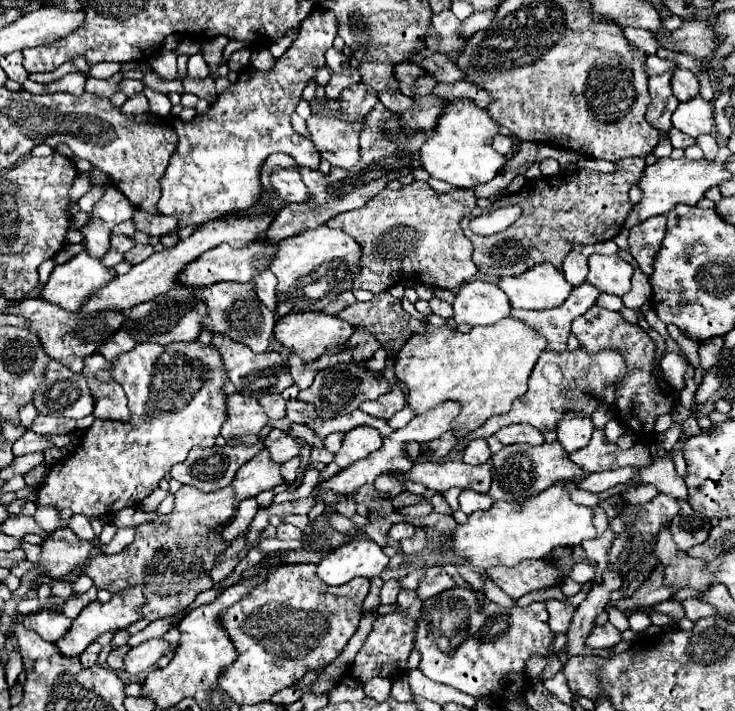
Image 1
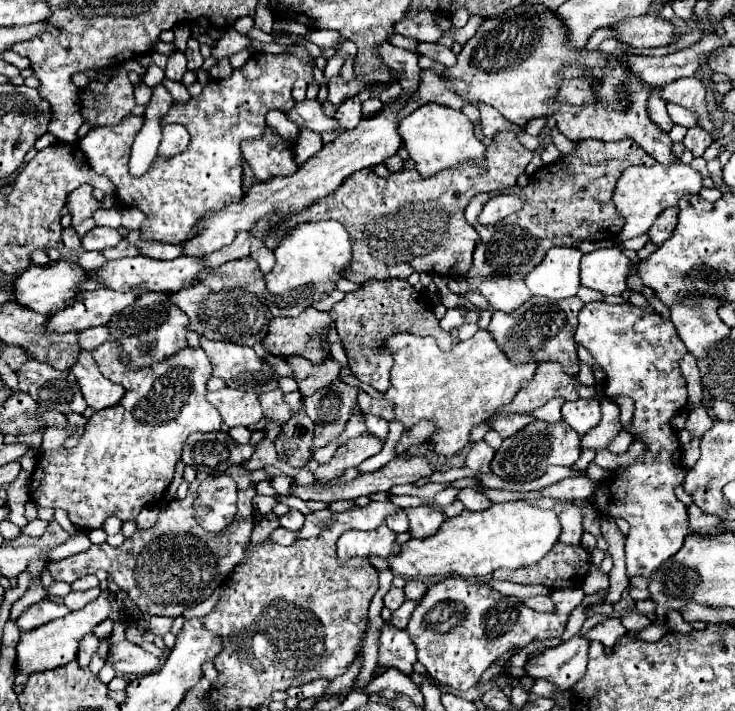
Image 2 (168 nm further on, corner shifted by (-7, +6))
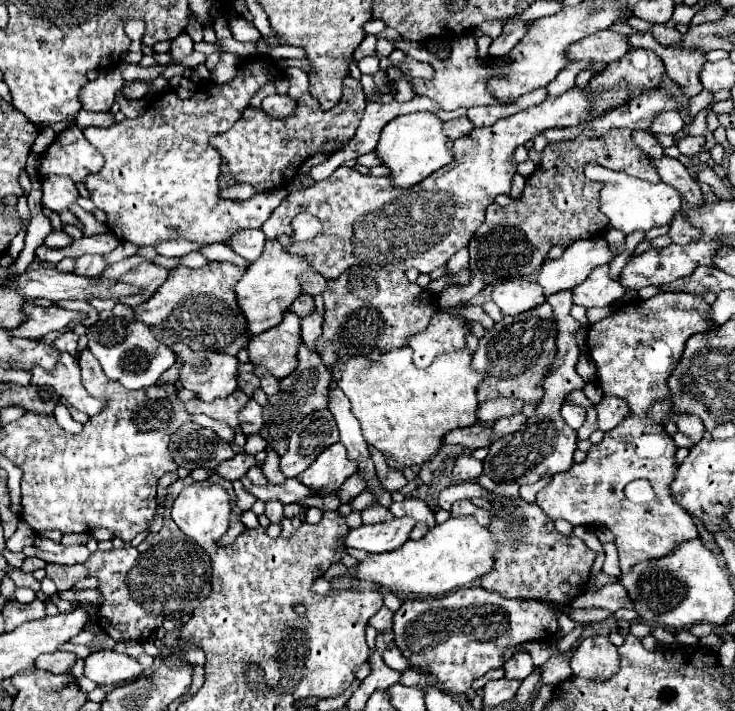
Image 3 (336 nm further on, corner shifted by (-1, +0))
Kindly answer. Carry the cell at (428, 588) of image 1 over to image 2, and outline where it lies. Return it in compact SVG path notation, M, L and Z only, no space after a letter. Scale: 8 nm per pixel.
M408 580L404 586L404 596L406 600L420 600L426 592L428 584L426 582L416 582L416 580Z

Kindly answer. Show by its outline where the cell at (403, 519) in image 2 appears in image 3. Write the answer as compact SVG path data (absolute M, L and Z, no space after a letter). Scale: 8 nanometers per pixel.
M374 504L362 512L364 524L378 524L378 522L390 522L390 520L394 520L394 516L390 514L388 508L384 508L380 504Z

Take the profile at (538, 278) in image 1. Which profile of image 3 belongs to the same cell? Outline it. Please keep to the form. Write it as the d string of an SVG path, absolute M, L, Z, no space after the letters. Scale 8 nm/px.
M604 238L578 240L570 244L560 258L548 258L540 268L536 282L544 288L544 296L572 290L588 278L592 268L608 264L610 260L612 254Z

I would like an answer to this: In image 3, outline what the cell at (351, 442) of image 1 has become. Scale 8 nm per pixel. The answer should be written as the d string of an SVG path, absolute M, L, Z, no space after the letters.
M342 442L328 446L300 476L296 476L304 486L312 490L332 492L342 486L342 482L356 474L358 468L354 460L346 456L346 448Z

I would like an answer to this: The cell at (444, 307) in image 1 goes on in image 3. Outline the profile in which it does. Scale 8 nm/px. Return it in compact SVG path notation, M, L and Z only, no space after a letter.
M614 128L596 140L588 136L578 136L574 140L548 142L542 150L542 162L526 180L522 196L512 200L508 206L500 206L494 202L486 208L486 220L478 228L478 232L474 232L468 246L470 282L446 288L446 292L438 300L440 310L468 302L488 284L538 272L540 264L554 244L562 242L568 246L576 240L606 236L612 224L606 220L606 214L600 212L602 184L584 176L584 168L590 162L596 162L616 172L644 174L644 180L650 182L660 180L660 176L650 166L648 156L634 144L632 130L628 128Z

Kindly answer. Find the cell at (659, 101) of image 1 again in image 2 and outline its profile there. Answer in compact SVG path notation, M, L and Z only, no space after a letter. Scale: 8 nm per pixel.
M660 90L652 92L650 98L648 98L648 118L652 118L652 122L656 122L656 126L662 130L662 132L670 132L670 128L674 126L672 120L668 118L668 112L666 112L666 102L660 98Z

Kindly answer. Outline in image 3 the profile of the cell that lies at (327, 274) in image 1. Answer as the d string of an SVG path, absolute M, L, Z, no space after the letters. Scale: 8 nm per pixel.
M278 240L266 242L266 248L264 248L260 260L250 264L246 274L242 276L242 280L234 286L234 292L238 296L238 304L248 320L250 334L264 332L264 330L272 328L274 324L282 322L282 316L288 312L292 302L300 294L304 294L302 284L300 284L300 274L304 274L310 268L312 268L312 264L306 256L288 252L286 246L282 246Z

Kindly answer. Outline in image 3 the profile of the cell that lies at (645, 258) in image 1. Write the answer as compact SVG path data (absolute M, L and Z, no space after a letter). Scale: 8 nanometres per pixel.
M678 214L678 216L672 218L668 236L672 238L674 244L688 244L688 242L692 242L694 238L698 238L698 234L700 234L700 232L698 232L688 220L684 220L684 216Z

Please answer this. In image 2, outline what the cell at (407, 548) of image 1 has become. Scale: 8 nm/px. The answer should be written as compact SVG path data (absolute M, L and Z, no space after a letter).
M420 504L416 508L406 508L404 512L410 520L410 530L412 530L414 538L426 538L426 536L436 534L440 524L446 520L446 516L442 512L438 512L432 506L426 506L426 504Z

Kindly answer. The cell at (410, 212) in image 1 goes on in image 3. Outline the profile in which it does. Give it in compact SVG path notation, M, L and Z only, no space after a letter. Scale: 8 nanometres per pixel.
M574 86L560 96L548 96L538 106L526 108L510 118L502 118L488 128L474 128L468 136L460 136L454 140L456 156L450 164L438 168L438 172L430 174L426 180L422 180L420 184L412 188L394 188L392 178L388 176L382 176L382 178L376 178L372 174L364 176L356 172L354 168L340 166L338 170L334 170L334 174L328 180L316 182L314 186L304 188L302 192L288 194L282 200L282 204L270 214L270 218L262 224L262 232L266 234L268 240L276 240L278 224L284 224L284 222L288 224L290 218L298 216L300 212L308 212L308 214L314 214L322 222L324 228L322 228L322 234L314 242L304 244L304 254L310 256L312 266L324 278L328 280L338 278L350 266L370 266L372 270L386 268L388 272L392 270L408 272L416 268L422 274L430 274L432 270L446 266L446 262L454 256L454 252L458 252L470 242L472 234L484 220L486 206L492 204L498 194L510 192L512 176L516 174L516 168L518 168L518 164L514 162L514 150L526 144L528 140L532 140L536 134L540 134L546 128L566 128L566 126L580 126L580 124L594 122L596 118L600 118L600 114L594 108L596 98L598 98L598 92L590 92L586 88Z

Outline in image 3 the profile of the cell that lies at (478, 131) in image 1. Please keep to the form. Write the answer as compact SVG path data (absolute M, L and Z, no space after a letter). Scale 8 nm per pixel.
M414 112L398 116L390 120L390 124L386 124L376 154L382 160L382 164L390 168L394 186L410 188L424 180L426 176L430 176L432 172L436 172L438 168L450 164L450 160L454 160L454 150L452 146L448 146L448 142L450 138L444 134L444 122L436 114Z

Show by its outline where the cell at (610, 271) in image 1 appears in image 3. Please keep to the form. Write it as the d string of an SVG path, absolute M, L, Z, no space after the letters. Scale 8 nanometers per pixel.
M604 264L594 268L594 272L590 272L590 276L572 290L572 294L574 294L574 304L580 304L584 308L610 306L626 294L626 288L610 278L608 264Z

